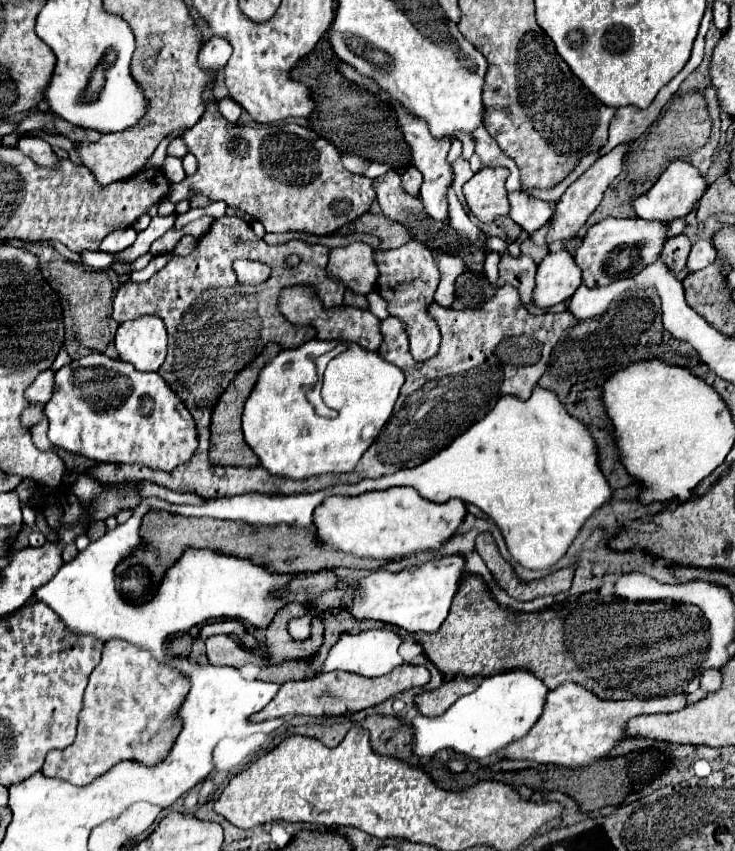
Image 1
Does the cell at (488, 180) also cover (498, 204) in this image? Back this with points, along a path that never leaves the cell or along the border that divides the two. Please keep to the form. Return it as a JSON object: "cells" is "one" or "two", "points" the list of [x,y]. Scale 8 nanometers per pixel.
{"cells":"one","points":[[492,192]]}

